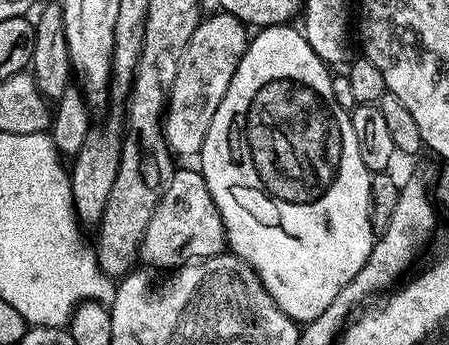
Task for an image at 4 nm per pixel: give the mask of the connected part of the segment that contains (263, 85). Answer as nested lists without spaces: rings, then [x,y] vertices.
[[[273,24],[257,33],[259,36],[249,41],[246,52],[236,66],[236,74],[208,126],[208,132],[202,143],[200,153],[200,171],[208,188],[208,194],[222,220],[229,251],[237,256],[243,265],[246,264],[258,275],[264,291],[270,300],[290,320],[309,322],[320,318],[328,306],[356,278],[356,274],[364,266],[368,254],[374,249],[376,233],[370,221],[370,177],[371,169],[366,169],[366,160],[362,157],[363,145],[352,134],[350,112],[342,109],[338,96],[334,93],[334,84],[330,81],[331,69],[326,61],[321,60],[306,41],[305,35],[298,32],[290,24]]]

